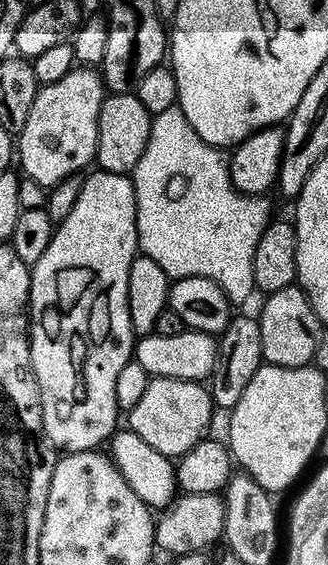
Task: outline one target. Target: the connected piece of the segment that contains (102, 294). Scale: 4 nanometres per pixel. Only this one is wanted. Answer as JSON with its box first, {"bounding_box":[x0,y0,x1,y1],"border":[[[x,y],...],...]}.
{"bounding_box":[28,171,138,453],"border":[[[103,171],[89,172],[83,178],[78,199],[74,202],[74,207],[70,215],[61,225],[55,226],[50,247],[42,251],[42,259],[38,259],[36,265],[31,266],[30,272],[32,282],[30,283],[30,295],[28,303],[30,306],[30,359],[32,360],[32,370],[38,379],[40,388],[40,402],[42,403],[42,423],[44,424],[43,436],[52,442],[57,450],[77,453],[87,449],[96,449],[109,440],[117,432],[116,416],[118,410],[116,407],[116,384],[118,383],[118,374],[122,367],[133,360],[134,334],[132,324],[130,323],[130,311],[128,310],[128,276],[130,275],[130,263],[138,255],[138,246],[136,244],[136,196],[132,186],[131,176],[122,173],[105,173]]]}

